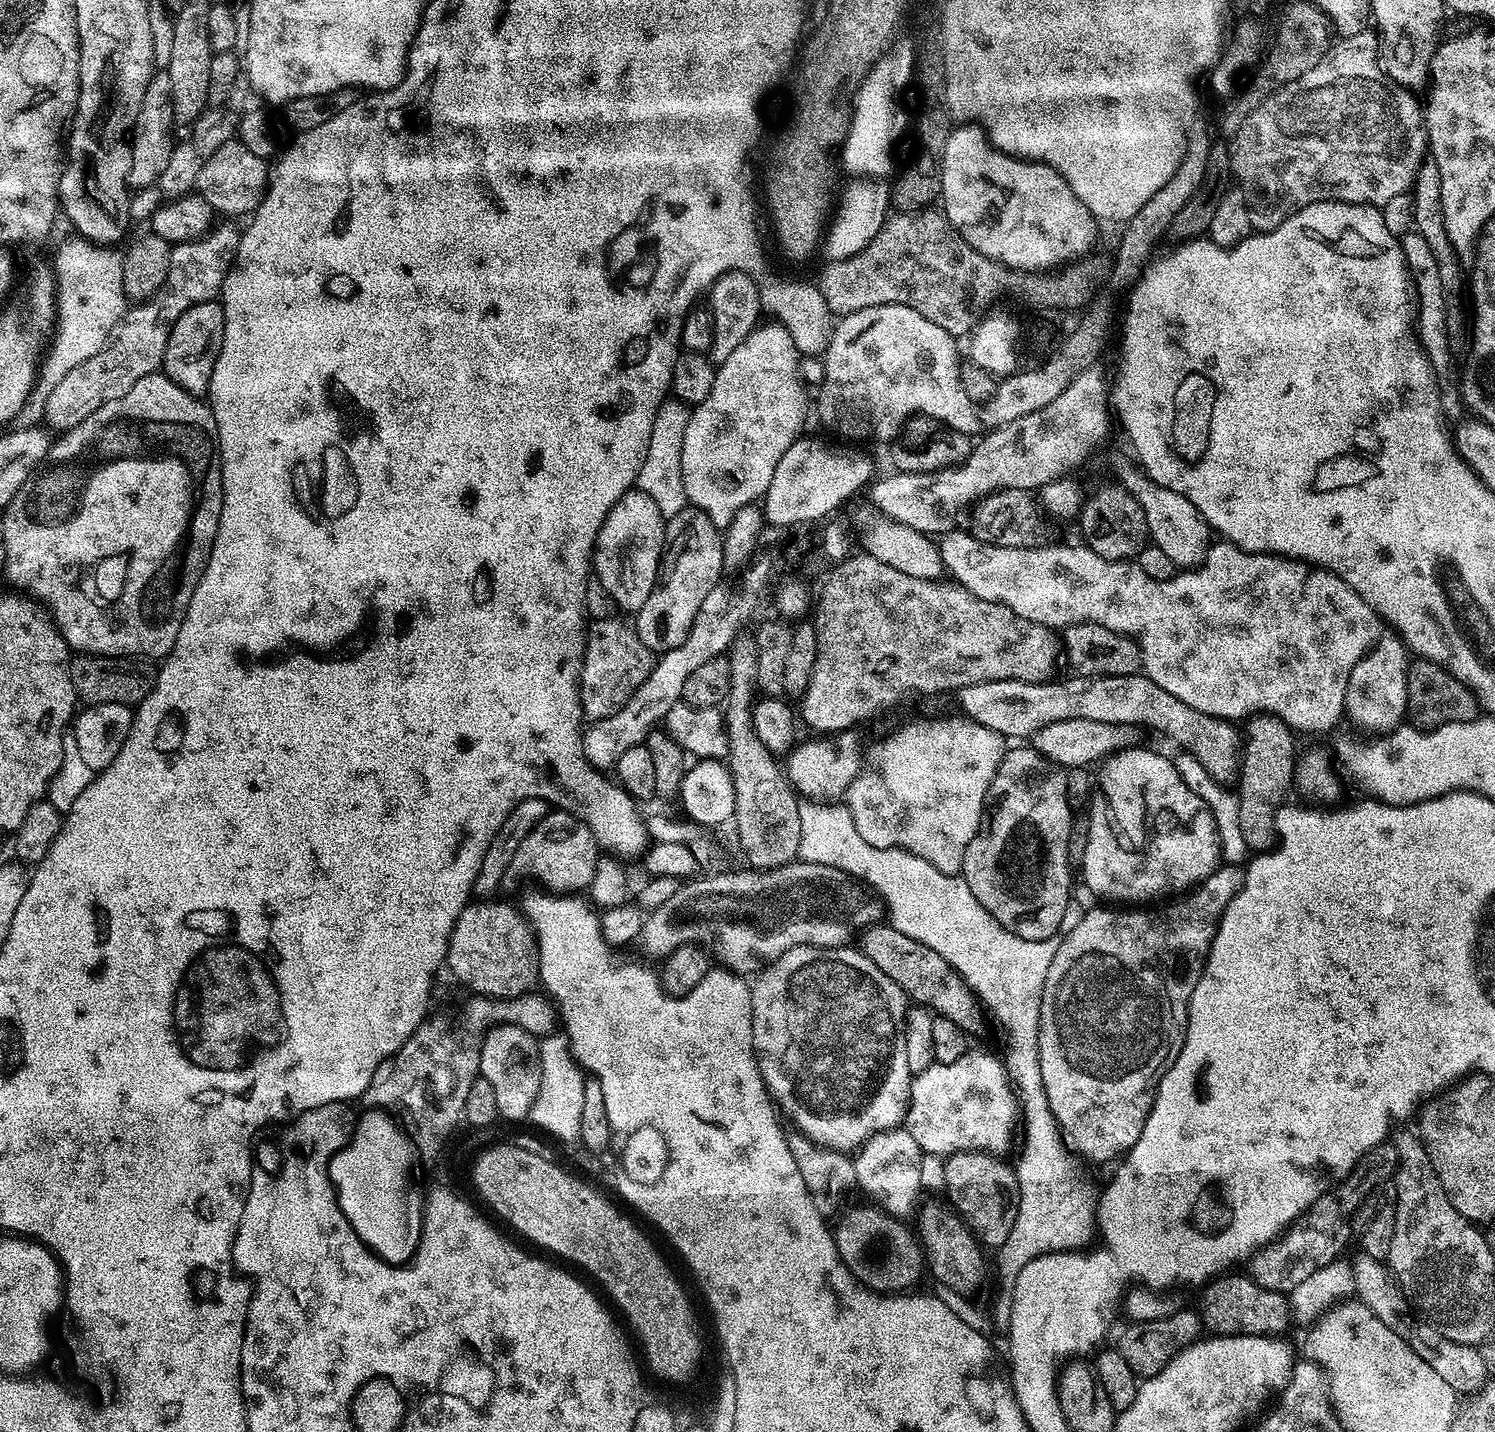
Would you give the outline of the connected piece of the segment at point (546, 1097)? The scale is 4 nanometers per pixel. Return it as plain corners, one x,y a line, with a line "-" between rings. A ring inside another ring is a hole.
553,1034
545,1036
539,1041
540,1046
540,1086
538,1098
534,1098
534,1106
530,1117
531,1123
536,1123
544,1132
557,1136
560,1140
579,1141
580,1138
580,1107
582,1106
582,1094
584,1093
585,1073
582,1071
576,1059
572,1056
572,1049
567,1035

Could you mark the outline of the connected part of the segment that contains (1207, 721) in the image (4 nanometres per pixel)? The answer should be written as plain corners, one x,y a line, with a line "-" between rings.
1143,674
1134,676
1077,676
1069,675
1069,680
1053,678
1042,684
1031,684
1021,680
995,680
994,682
978,682
974,686
959,689
959,711
968,719
994,730
1005,738
1025,736
1031,738
1044,726
1054,722
1070,722
1070,718
1086,718
1086,722
1130,723
1141,730
1149,728
1152,732
1161,732
1168,740
1173,740
1187,755
1193,756
1208,775
1217,782
1235,781
1240,771
1242,753
1242,732
1231,720
1223,720
1220,716
1202,714
1194,710
1194,706
1186,706
1186,702
1178,702
1174,694
1166,694
1158,682

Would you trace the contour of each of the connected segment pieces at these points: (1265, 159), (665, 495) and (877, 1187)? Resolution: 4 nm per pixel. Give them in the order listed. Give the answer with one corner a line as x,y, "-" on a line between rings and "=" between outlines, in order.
1365,30
1353,36
1343,37
1336,43
1328,48
1316,66
1311,67
1300,78
1295,78
1288,85
1282,86
1276,93
1270,94
1262,106
1246,118
1246,122
1243,122
1236,138
1231,141
1232,176
1236,179
1237,184
1235,184
1235,187
1248,206
1253,229
1260,232
1269,232
1278,226
1282,226
1282,222
1286,222
1286,218
1290,218
1298,210
1302,210
1314,202
1337,200
1347,204
1385,206
1384,204
1390,203
1395,196
1400,196
1403,192
1405,195
1411,189
1412,183
1416,180
1416,172
1426,159
1426,153
1429,151
1428,133
1424,126
1424,112
1422,111
1421,101
1420,104
1416,101
1417,93
1415,91
1394,83
1390,77
1384,75
1378,63
1377,33
1372,30
=
677,398
665,400
658,414
654,414
654,430
650,430
650,442
644,451
635,483
638,491
646,494
646,498
650,498
666,518
689,507
688,495
682,486
682,438
686,438
689,415
689,405
684,401
=
907,1127
892,1128
889,1132
879,1132
868,1139
855,1153
856,1188
864,1191
872,1199
871,1203
881,1211
895,1218
911,1217
921,1203
920,1187
920,1147
910,1138

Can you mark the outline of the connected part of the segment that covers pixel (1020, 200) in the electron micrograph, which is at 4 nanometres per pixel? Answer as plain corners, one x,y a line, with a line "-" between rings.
975,125
953,127
940,153
940,195
942,211
971,248
1006,268
1029,274
1044,274
1084,258
1096,244
1096,217
1082,206
1064,178
1050,166
1018,160
999,152

